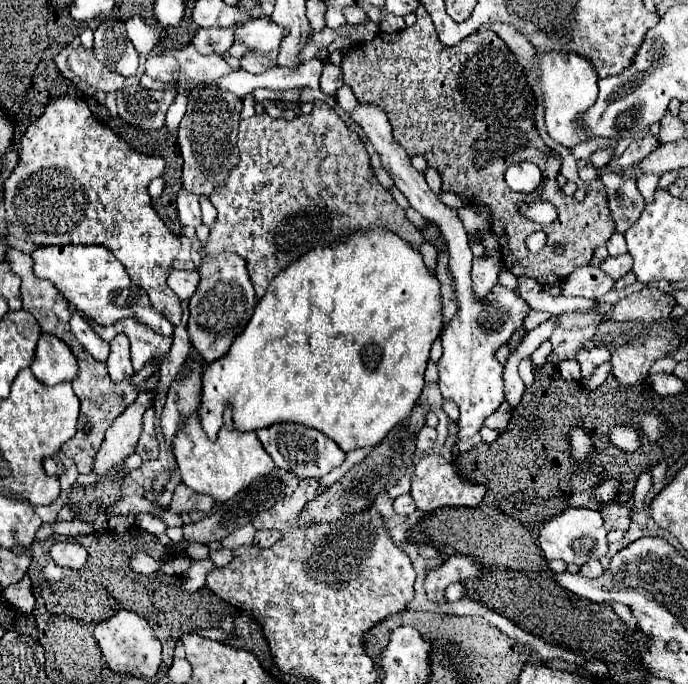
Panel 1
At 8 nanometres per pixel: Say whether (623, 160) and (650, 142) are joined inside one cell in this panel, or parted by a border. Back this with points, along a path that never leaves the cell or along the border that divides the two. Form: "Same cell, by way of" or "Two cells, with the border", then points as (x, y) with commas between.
Same cell, by way of (633, 157)

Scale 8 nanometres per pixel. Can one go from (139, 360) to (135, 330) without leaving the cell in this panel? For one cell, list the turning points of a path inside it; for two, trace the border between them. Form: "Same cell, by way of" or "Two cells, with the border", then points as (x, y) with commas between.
Same cell, by way of (137, 345)

